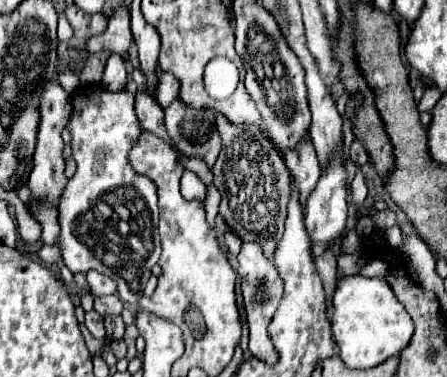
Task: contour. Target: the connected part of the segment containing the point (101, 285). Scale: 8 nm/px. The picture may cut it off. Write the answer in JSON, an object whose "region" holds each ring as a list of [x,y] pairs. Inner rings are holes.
{"region":[[[87,271],[87,283],[89,283],[89,289],[95,297],[101,297],[101,295],[113,295],[115,293],[115,283],[113,279],[109,279],[107,275],[101,275],[97,271]]]}

